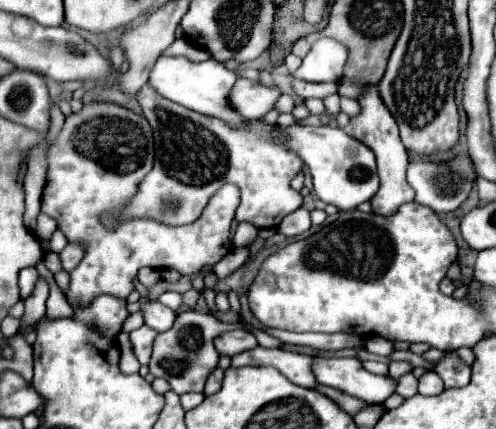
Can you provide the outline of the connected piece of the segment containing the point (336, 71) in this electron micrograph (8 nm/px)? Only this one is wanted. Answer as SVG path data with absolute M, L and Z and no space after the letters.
M320 38L314 42L312 50L306 54L294 76L306 82L336 82L342 78L346 56L348 52L340 42Z

